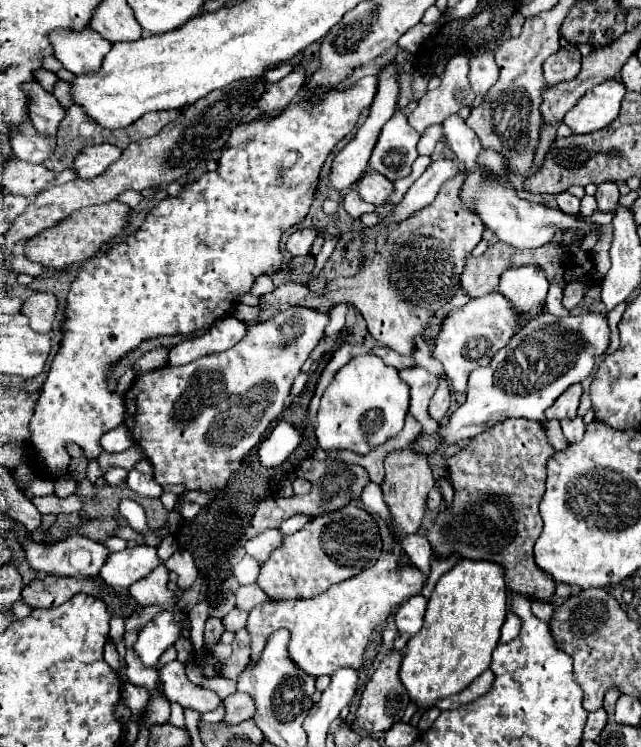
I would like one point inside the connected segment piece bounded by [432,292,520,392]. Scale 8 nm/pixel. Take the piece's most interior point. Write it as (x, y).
(492, 317)

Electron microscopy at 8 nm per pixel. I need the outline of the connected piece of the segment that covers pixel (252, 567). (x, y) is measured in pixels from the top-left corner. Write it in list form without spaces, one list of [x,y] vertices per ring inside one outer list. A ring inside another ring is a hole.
[[[246,554],[240,562],[236,562],[232,568],[232,575],[240,584],[254,584],[258,578],[260,563]]]

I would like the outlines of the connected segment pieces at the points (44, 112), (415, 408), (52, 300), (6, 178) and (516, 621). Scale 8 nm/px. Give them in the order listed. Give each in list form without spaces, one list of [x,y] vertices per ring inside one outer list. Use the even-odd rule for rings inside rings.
[[[38,82],[28,84],[28,92],[32,92],[32,108],[28,108],[28,114],[34,128],[42,136],[56,136],[58,126],[66,116],[66,108],[60,106],[60,102],[52,94],[44,92]]]
[[[420,366],[400,370],[400,378],[410,387],[409,413],[422,424],[422,434],[438,440],[438,450],[446,450],[448,442],[440,438],[440,424],[428,414],[430,398],[438,386],[438,376],[430,374]]]
[[[34,292],[30,298],[26,298],[22,306],[22,312],[30,318],[30,324],[36,332],[52,330],[56,310],[58,310],[58,300],[52,292]]]
[[[16,156],[12,160],[8,160],[6,166],[2,168],[4,188],[8,188],[10,194],[18,194],[18,196],[26,196],[26,198],[32,198],[32,196],[40,194],[42,190],[46,190],[54,178],[56,178],[56,174],[52,170],[48,170],[46,166],[24,164]]]
[[[510,612],[508,618],[506,618],[506,622],[504,622],[504,626],[502,626],[502,638],[500,638],[500,642],[514,640],[520,634],[520,628],[522,628],[522,620],[514,612]]]

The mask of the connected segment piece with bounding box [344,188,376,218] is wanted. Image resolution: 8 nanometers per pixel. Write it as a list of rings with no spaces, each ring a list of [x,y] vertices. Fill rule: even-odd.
[[[354,188],[348,190],[348,194],[344,196],[344,210],[352,216],[352,218],[360,218],[362,214],[366,212],[374,212],[376,206],[374,204],[368,204],[368,202],[362,202],[358,192]]]

